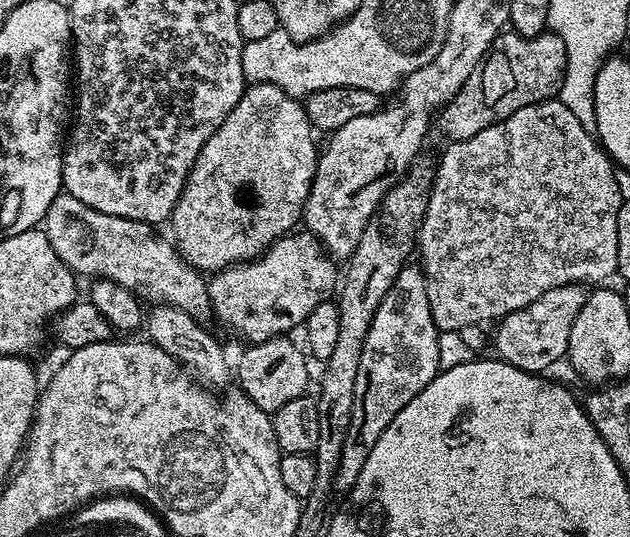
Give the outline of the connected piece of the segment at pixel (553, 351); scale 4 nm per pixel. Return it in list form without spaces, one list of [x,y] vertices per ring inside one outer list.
[[[569,283],[567,287],[557,287],[556,289],[548,289],[548,293],[544,293],[544,297],[536,297],[536,301],[532,301],[532,305],[528,305],[525,311],[514,311],[510,315],[505,315],[503,319],[497,320],[496,326],[498,327],[492,331],[492,347],[494,343],[493,354],[501,359],[503,363],[510,363],[513,367],[518,367],[521,371],[532,371],[535,373],[546,373],[550,366],[557,361],[558,358],[563,358],[568,349],[568,337],[572,333],[572,321],[576,321],[576,313],[580,313],[580,309],[584,309],[584,301],[588,294],[587,288],[581,283]]]

